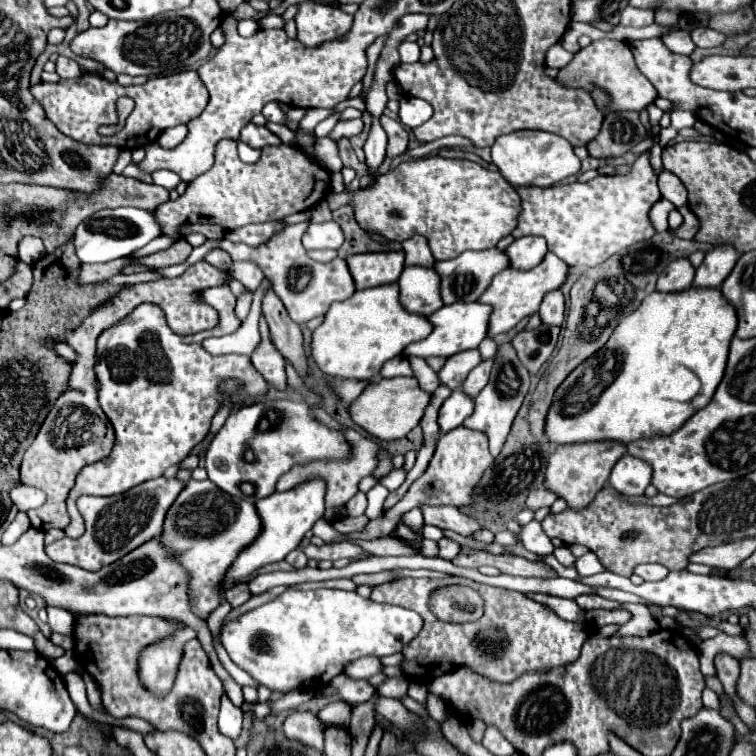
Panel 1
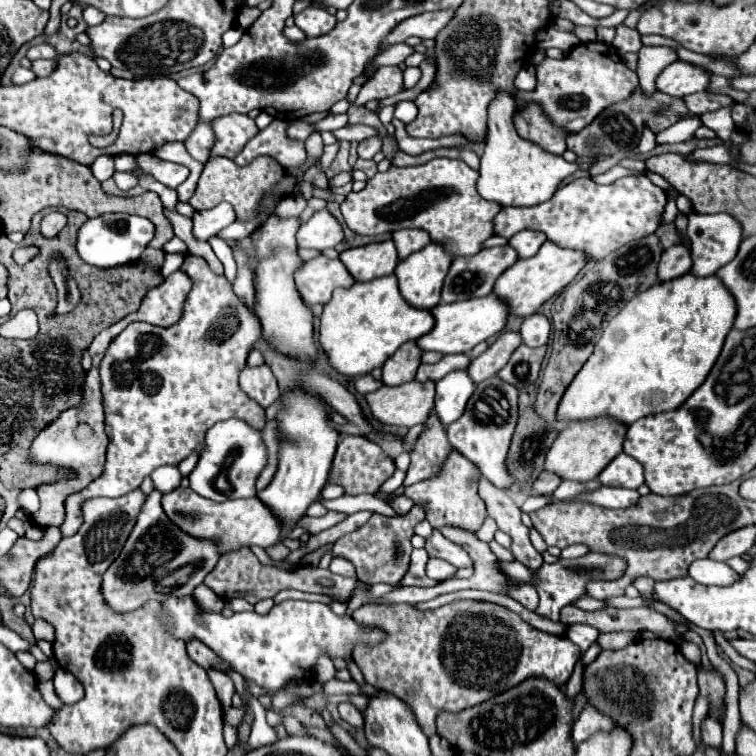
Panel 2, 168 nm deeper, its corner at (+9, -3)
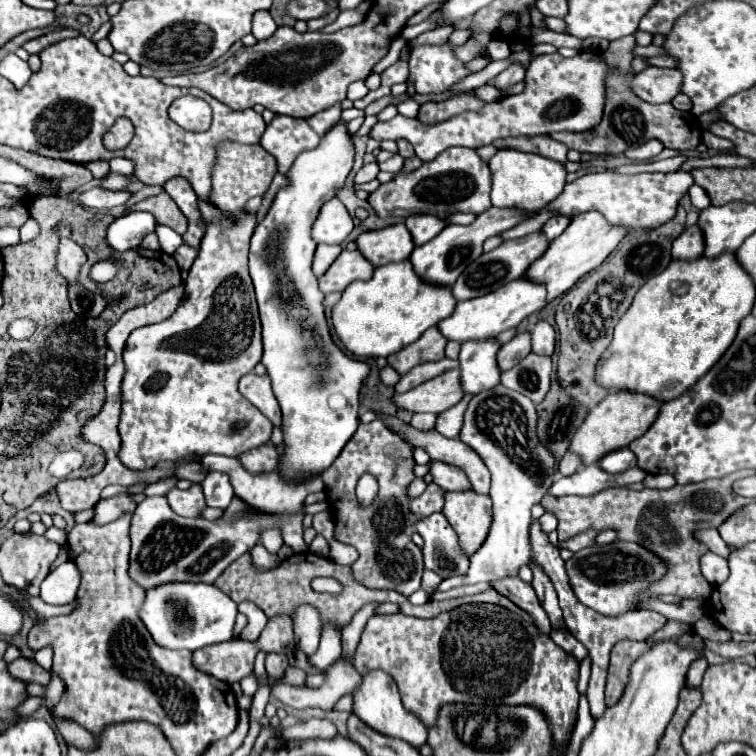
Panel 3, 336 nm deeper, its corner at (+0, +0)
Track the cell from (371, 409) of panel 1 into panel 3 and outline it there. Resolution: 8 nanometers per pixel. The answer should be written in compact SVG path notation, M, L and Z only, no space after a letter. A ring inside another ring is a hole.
M448 370L440 376L416 386L406 394L396 394L396 406L410 410L410 412L432 412L440 414L452 406L456 406L464 396L460 384L460 370Z

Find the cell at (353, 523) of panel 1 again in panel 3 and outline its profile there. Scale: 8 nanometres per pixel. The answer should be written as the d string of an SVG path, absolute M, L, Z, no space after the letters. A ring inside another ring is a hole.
M164 496L144 498L138 504L130 526L130 576L142 588L152 588L170 580L204 580L206 584L214 584L214 580L224 572L230 562L250 552L260 542L260 534L268 528L278 528L284 544L290 546L294 552L306 552L308 546L303 539L302 518L302 512L268 514L254 510L238 496L232 498L230 506L218 520L180 518L172 512Z

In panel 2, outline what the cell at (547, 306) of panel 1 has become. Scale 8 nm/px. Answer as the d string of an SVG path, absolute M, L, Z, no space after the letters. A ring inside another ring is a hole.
M543 313L529 315L523 321L523 325L521 325L523 343L525 345L531 345L531 347L545 345L547 339L549 339L549 333L551 333L551 323L549 323L549 319Z

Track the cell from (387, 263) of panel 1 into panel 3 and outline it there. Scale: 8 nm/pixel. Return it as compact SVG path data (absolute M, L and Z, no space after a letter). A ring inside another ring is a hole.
M392 224L380 230L368 230L358 236L358 250L374 264L384 266L390 262L406 260L414 246L414 240L404 224Z

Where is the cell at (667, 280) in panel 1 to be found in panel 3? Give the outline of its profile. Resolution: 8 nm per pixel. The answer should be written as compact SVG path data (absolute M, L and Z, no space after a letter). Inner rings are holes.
M698 224L684 228L684 232L672 244L672 258L694 260L704 254L704 234Z

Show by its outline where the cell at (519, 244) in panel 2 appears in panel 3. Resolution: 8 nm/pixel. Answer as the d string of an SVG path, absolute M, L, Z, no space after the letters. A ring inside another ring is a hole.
M554 216L554 218L550 218L546 224L544 224L544 234L548 236L548 240L554 240L556 236L560 236L566 228L568 228L568 224L570 224L570 216Z

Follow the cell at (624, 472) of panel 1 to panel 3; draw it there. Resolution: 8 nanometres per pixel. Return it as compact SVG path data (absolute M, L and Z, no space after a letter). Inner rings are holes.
M620 448L614 452L608 452L598 460L598 466L604 468L606 472L624 472L628 468L636 466L636 456L630 448Z

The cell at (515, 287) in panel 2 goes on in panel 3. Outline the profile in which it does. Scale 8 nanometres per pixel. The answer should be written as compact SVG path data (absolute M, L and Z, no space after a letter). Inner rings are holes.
M594 210L582 212L582 214L574 216L570 226L556 240L550 242L550 248L542 256L542 260L536 260L536 264L532 264L532 268L524 276L528 280L544 282L548 288L548 300L552 302L554 298L558 298L566 290L570 290L584 274L594 270L596 266L600 266L626 234L628 234L628 228L610 224L604 216L600 216L600 212L594 212Z

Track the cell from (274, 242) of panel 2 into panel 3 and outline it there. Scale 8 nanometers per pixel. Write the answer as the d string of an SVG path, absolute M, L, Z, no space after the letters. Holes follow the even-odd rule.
M340 120L334 124L320 140L320 144L312 150L304 150L292 168L286 174L288 186L280 188L274 196L270 210L264 220L258 222L252 236L252 250L248 256L248 268L256 290L256 300L260 308L262 320L262 342L264 354L262 364L272 380L274 396L282 408L282 428L284 428L284 450L280 460L280 474L286 480L304 480L306 474L324 472L346 446L346 442L354 436L360 420L360 388L370 372L370 366L362 360L354 360L346 356L332 340L326 316L324 316L324 294L318 288L316 276L312 276L312 256L316 250L316 242L312 240L312 224L324 202L336 196L336 192L344 186L354 164L354 142L346 130L346 122Z

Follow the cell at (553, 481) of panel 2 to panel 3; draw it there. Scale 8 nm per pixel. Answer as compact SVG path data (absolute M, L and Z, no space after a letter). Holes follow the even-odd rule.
M566 452L566 454L564 454L564 458L562 458L562 460L560 460L560 464L558 464L558 470L560 470L564 476L568 476L568 474L576 472L580 466L582 466L580 456L578 456L578 454L574 454L574 452Z

